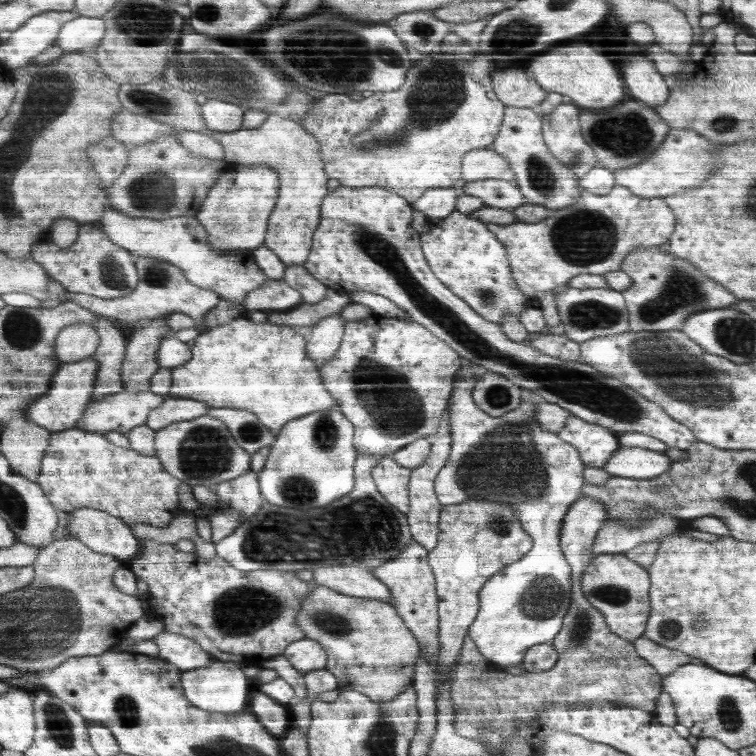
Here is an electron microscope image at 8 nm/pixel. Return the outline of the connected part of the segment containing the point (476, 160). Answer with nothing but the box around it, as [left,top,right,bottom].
[462,147,516,182]

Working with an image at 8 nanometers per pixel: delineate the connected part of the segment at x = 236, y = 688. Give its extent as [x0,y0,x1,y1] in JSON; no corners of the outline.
[182,660,248,714]

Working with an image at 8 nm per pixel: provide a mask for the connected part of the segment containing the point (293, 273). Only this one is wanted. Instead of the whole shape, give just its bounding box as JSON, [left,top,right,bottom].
[283,266,327,304]

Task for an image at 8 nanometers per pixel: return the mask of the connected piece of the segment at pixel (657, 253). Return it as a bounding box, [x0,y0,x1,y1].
[620,247,742,332]

